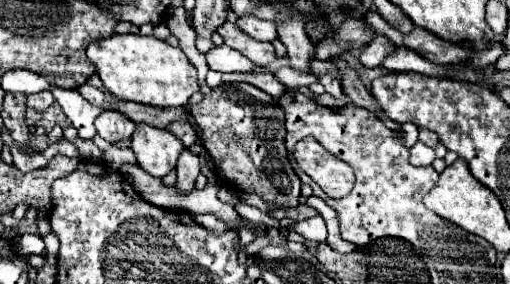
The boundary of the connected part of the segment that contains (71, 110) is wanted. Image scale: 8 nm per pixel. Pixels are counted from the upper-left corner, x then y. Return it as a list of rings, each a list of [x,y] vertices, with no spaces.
[[[53,88],[51,90],[55,100],[61,104],[65,116],[73,122],[73,126],[77,128],[81,138],[93,138],[95,136],[95,126],[93,120],[101,114],[105,109],[112,108],[118,103],[125,103],[126,101],[112,95],[107,98],[102,106],[93,106],[89,104],[77,90],[61,90],[61,88]]]

